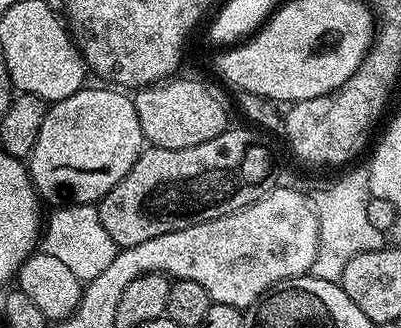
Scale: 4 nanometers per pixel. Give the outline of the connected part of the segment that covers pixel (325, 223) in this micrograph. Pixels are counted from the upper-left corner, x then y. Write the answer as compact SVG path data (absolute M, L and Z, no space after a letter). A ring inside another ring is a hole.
M364 170L346 173L341 180L334 181L329 188L311 197L318 218L318 254L314 258L311 275L339 282L350 258L385 247L385 233L378 231L366 214L369 199L368 173Z

